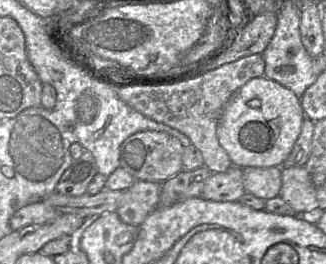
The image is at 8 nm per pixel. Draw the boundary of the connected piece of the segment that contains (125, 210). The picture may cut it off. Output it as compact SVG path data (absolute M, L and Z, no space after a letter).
M135 180L124 192L124 203L116 210L122 222L139 227L159 205L162 183Z

